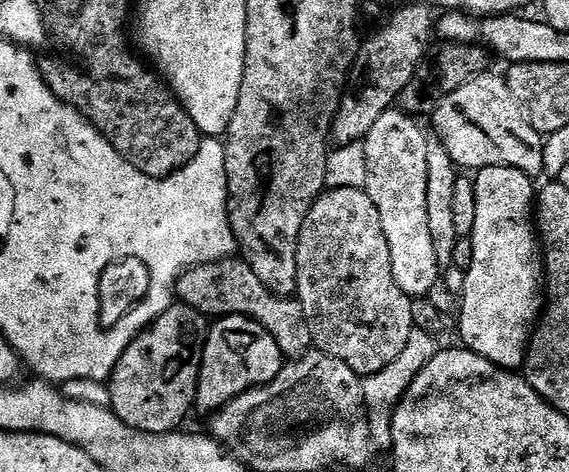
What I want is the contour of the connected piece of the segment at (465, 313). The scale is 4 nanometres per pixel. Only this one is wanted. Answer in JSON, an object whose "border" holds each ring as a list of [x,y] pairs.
{"border":[[[507,166],[482,168],[475,179],[475,230],[471,237],[475,258],[471,258],[471,266],[465,273],[465,286],[459,296],[460,343],[495,366],[517,370],[525,363],[529,341],[543,315],[543,252],[535,227],[535,184],[526,172]]]}

